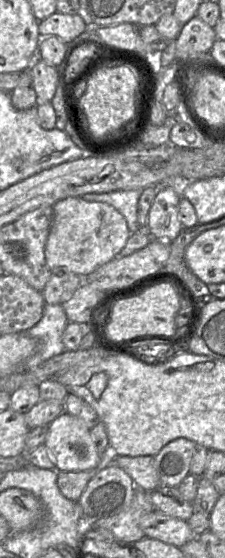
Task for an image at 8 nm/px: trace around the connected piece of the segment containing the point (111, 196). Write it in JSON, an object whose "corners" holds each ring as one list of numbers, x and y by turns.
{"corners":[[118,190,108,193,88,193,82,198,87,201,103,202,113,206,126,219,130,235,140,229,137,211,142,190]]}

